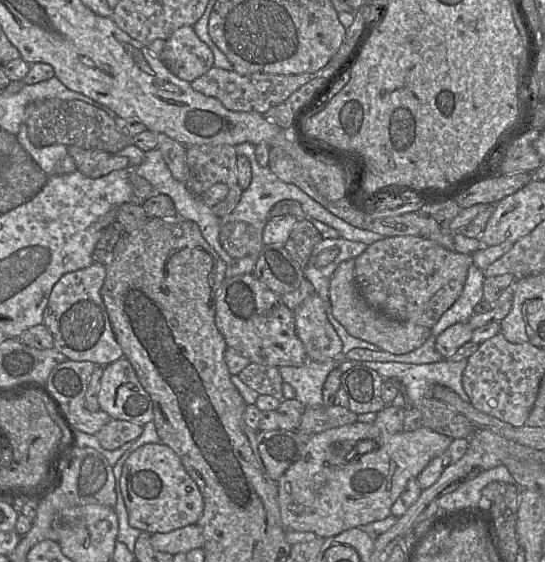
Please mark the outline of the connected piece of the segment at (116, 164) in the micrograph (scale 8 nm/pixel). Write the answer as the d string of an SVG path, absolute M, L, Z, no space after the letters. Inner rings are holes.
M75 145L67 146L67 150L77 170L89 178L99 178L112 171L131 168L127 157L101 150L86 150Z

